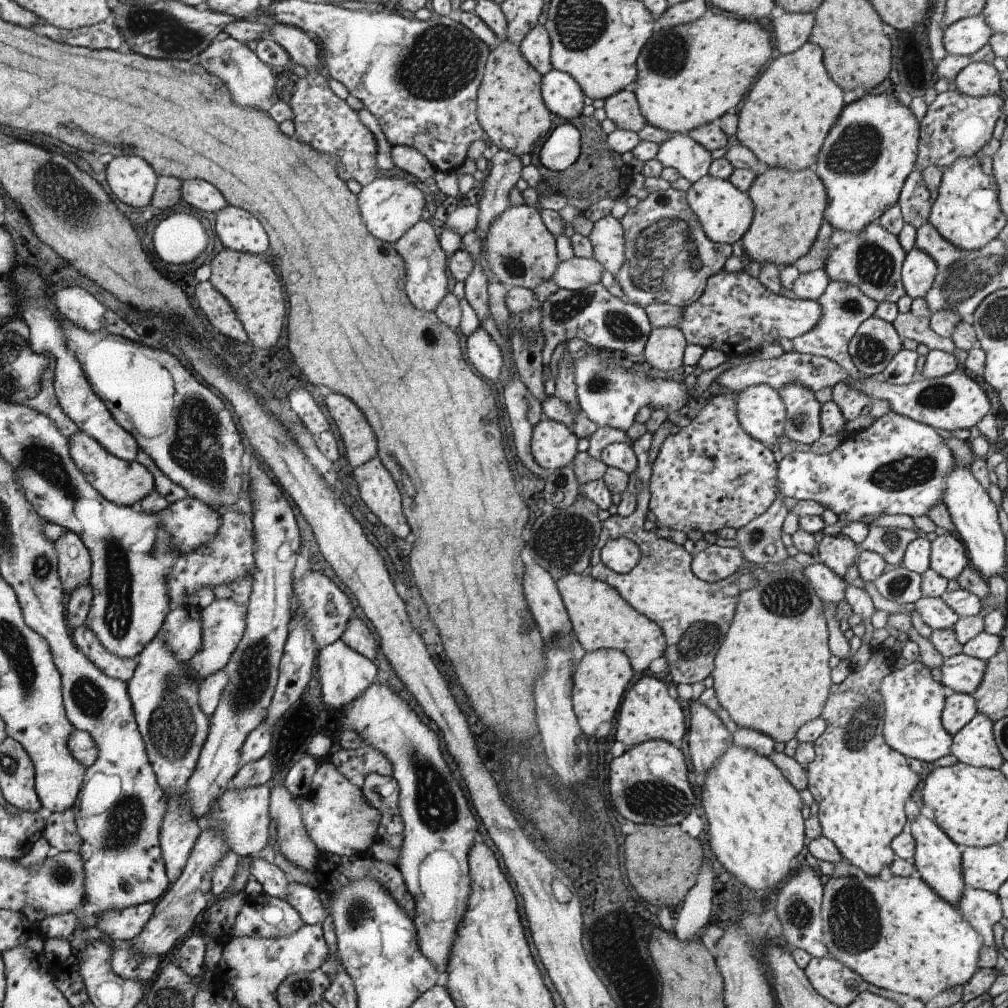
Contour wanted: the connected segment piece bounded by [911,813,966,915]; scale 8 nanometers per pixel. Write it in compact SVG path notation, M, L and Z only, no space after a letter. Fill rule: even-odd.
M920 815L917 818L914 818L914 822L911 825L911 834L915 840L915 861L914 866L916 866L916 870L920 874L920 878L942 898L942 900L946 900L948 904L951 904L958 910L958 912L962 915L962 910L960 910L960 900L962 900L962 896L964 896L964 890L966 890L965 882L964 882L964 874L962 870L962 860L961 860L961 851L963 848L959 847L957 844L954 844L942 829L934 820L930 820L926 816Z

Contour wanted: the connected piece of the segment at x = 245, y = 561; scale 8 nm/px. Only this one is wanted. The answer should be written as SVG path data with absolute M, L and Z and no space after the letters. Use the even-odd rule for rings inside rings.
M228 510L222 513L223 526L220 534L204 548L196 548L196 552L180 557L175 566L168 572L168 582L210 582L210 590L239 582L245 575L254 572L254 539L253 532L248 526L248 518L244 514Z

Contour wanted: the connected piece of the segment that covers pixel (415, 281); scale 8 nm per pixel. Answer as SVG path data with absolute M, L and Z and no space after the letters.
M420 220L412 227L402 239L396 242L400 256L406 261L408 296L412 296L412 304L420 310L435 312L440 306L448 292L448 276L446 276L446 254L440 244L434 228L426 220Z

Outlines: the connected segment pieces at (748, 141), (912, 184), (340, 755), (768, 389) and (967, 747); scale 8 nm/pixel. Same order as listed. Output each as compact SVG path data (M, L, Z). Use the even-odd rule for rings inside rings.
M810 41L790 54L778 56L764 69L764 74L752 85L744 104L737 109L740 144L749 148L768 168L787 168L792 172L814 168L826 136L846 106L845 92L830 78L822 64L822 56L822 48Z
M918 170L910 172L897 203L900 205L905 224L917 229L929 222L932 202L921 172Z
M362 744L358 749L341 749L326 759L342 776L361 788L370 773L392 776L392 763L382 752Z
M754 384L746 386L744 390L736 393L739 400L740 424L752 437L764 444L769 444L770 448L778 447L777 442L786 431L787 407L783 403L782 394L768 384Z
M977 713L952 737L951 754L973 767L999 769L1004 758L994 738L993 723L984 714Z

